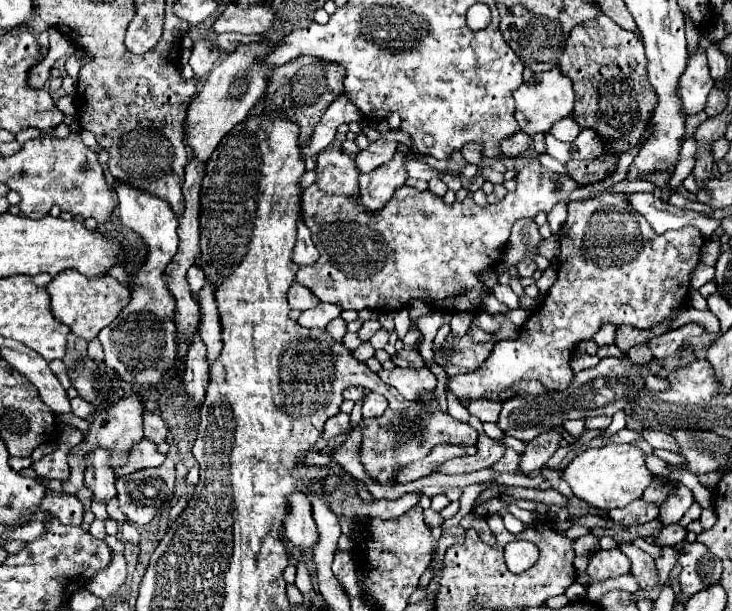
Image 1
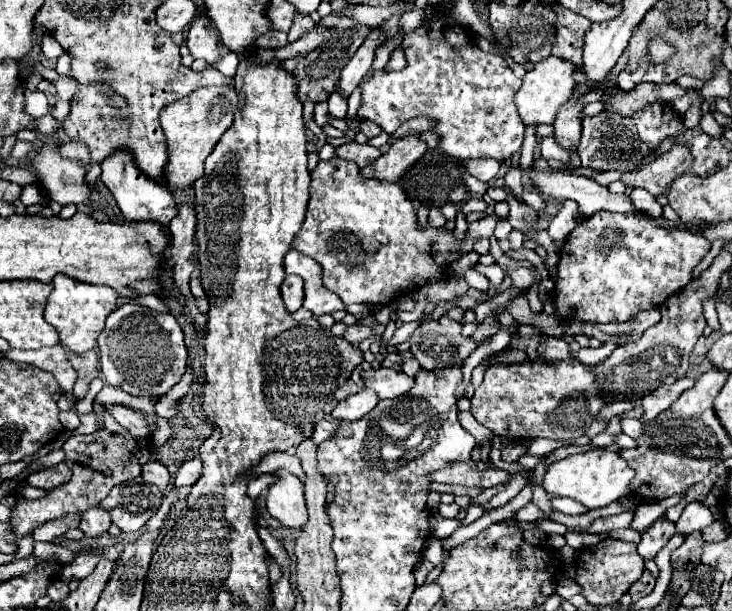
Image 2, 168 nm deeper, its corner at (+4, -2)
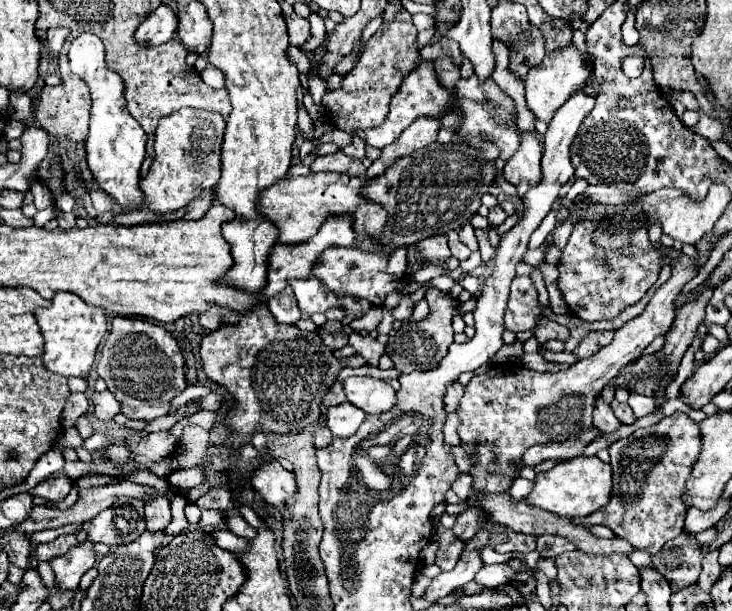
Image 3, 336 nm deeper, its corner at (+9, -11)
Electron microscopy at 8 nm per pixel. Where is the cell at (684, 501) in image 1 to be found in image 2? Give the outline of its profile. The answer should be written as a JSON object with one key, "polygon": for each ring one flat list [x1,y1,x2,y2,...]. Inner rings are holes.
{"polygon":[[658,517,646,531,642,531,642,539,638,543,638,553,644,559,654,559,654,555,666,545,666,541,676,533,674,523,666,517]]}

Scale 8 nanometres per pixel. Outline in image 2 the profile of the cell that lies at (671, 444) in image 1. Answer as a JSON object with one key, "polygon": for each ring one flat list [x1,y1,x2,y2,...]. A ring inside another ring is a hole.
{"polygon":[[624,419,622,421,622,431,634,439,638,439,638,435,642,435,642,423,638,419]]}

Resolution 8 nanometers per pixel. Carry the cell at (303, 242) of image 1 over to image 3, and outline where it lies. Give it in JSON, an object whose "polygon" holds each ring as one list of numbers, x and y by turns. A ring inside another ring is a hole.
{"polygon":[[309,276,305,280,291,280,289,284,299,302,299,310,307,316,343,304,343,298,335,292,329,292,329,288,325,288,315,276]]}

